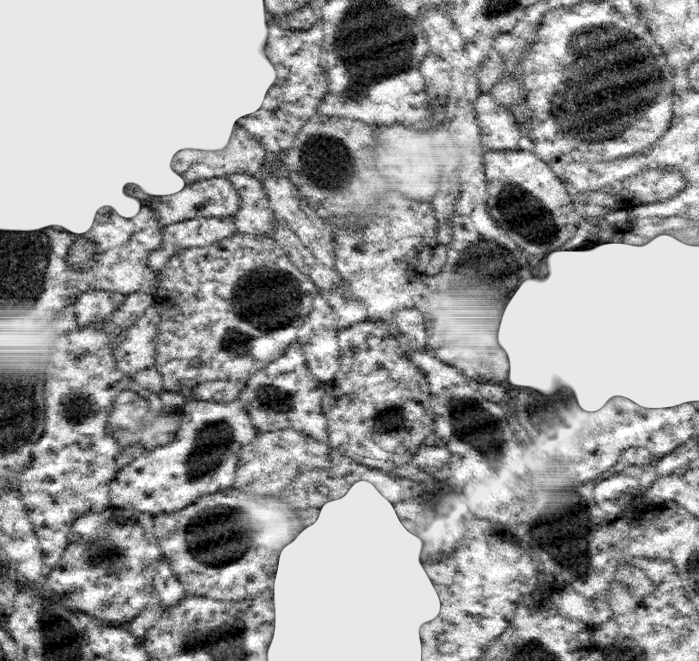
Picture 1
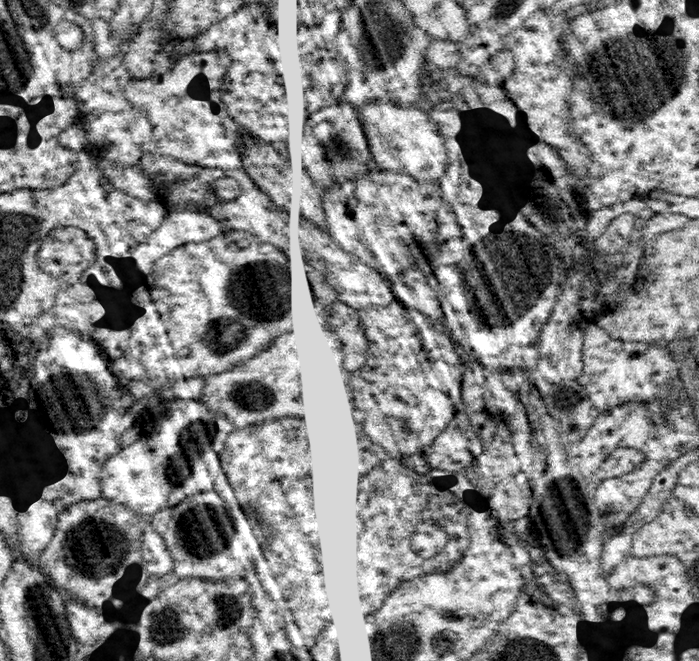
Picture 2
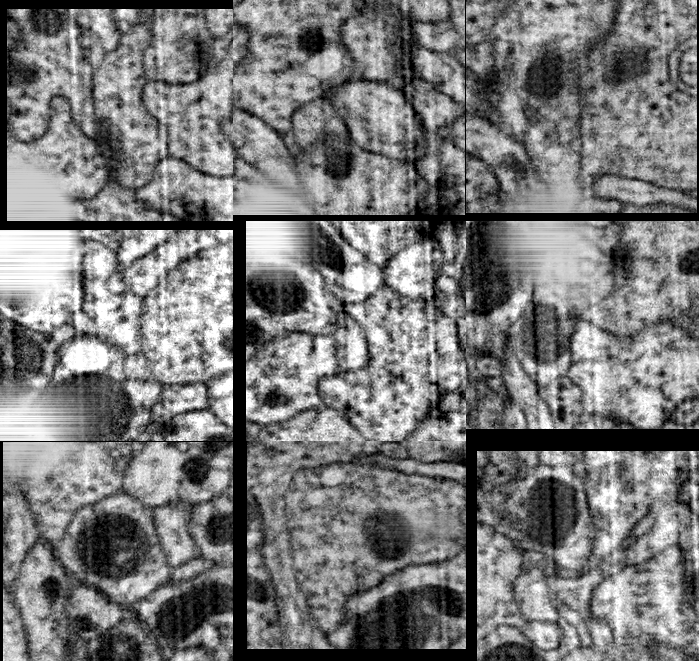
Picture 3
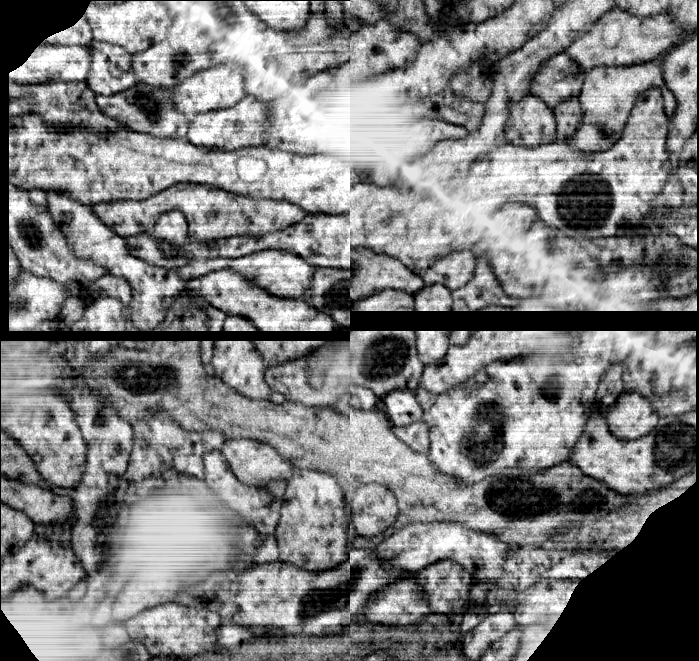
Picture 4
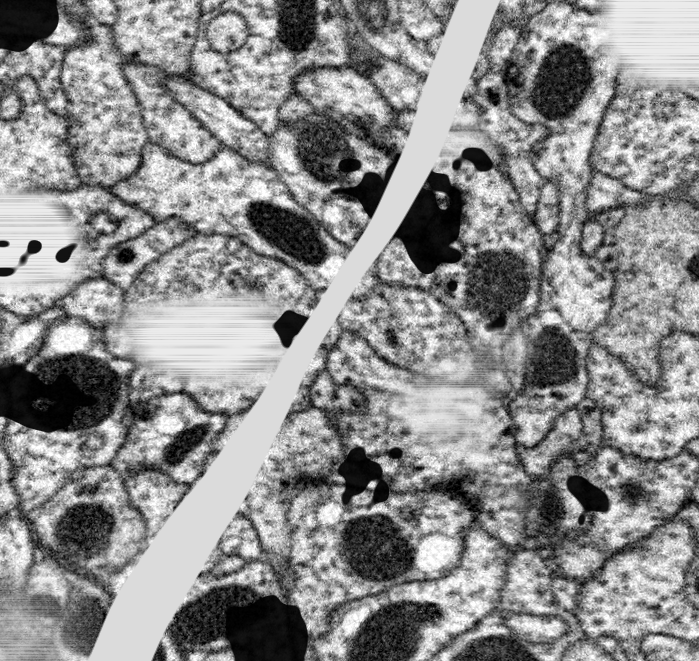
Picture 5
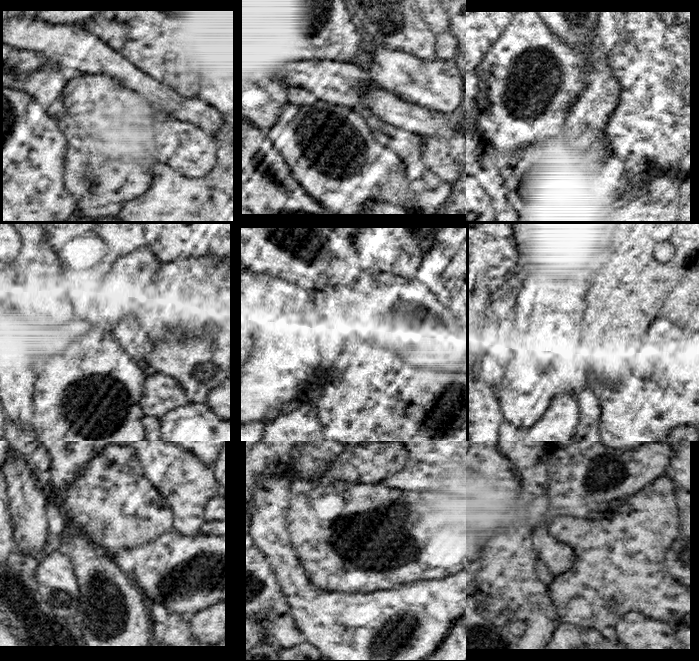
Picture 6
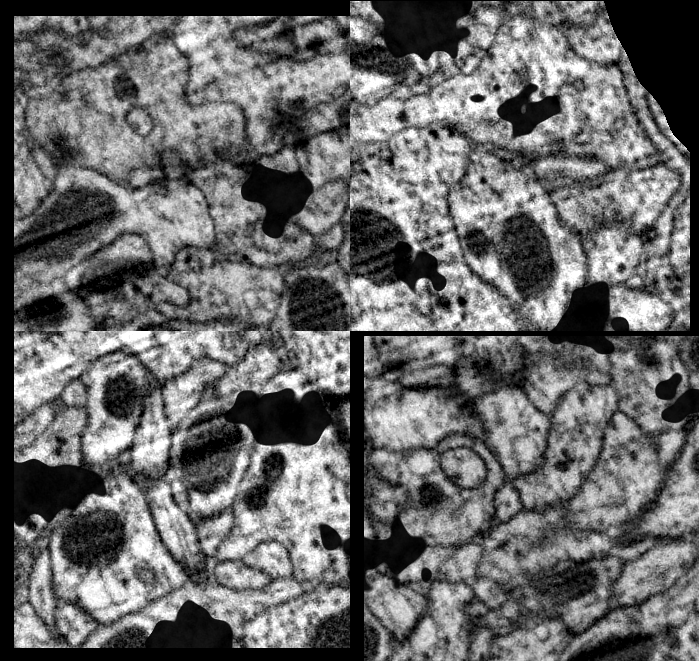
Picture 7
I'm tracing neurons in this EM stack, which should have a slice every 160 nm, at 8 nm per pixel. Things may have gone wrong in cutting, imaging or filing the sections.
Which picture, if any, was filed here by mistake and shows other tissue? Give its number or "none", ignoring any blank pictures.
4

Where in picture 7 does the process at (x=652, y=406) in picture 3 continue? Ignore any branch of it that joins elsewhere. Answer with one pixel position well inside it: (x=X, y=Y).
(x=274, y=92)

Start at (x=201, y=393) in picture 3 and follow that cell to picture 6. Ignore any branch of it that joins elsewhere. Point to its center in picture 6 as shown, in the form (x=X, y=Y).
(x=162, y=393)

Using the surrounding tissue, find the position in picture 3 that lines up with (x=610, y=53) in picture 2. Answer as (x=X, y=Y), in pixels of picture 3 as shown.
(x=586, y=46)

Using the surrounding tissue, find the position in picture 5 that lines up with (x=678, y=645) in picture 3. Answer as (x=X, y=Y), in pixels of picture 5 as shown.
(x=685, y=646)

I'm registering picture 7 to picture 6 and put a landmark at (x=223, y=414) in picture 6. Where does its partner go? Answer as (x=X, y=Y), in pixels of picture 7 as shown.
(x=493, y=431)

